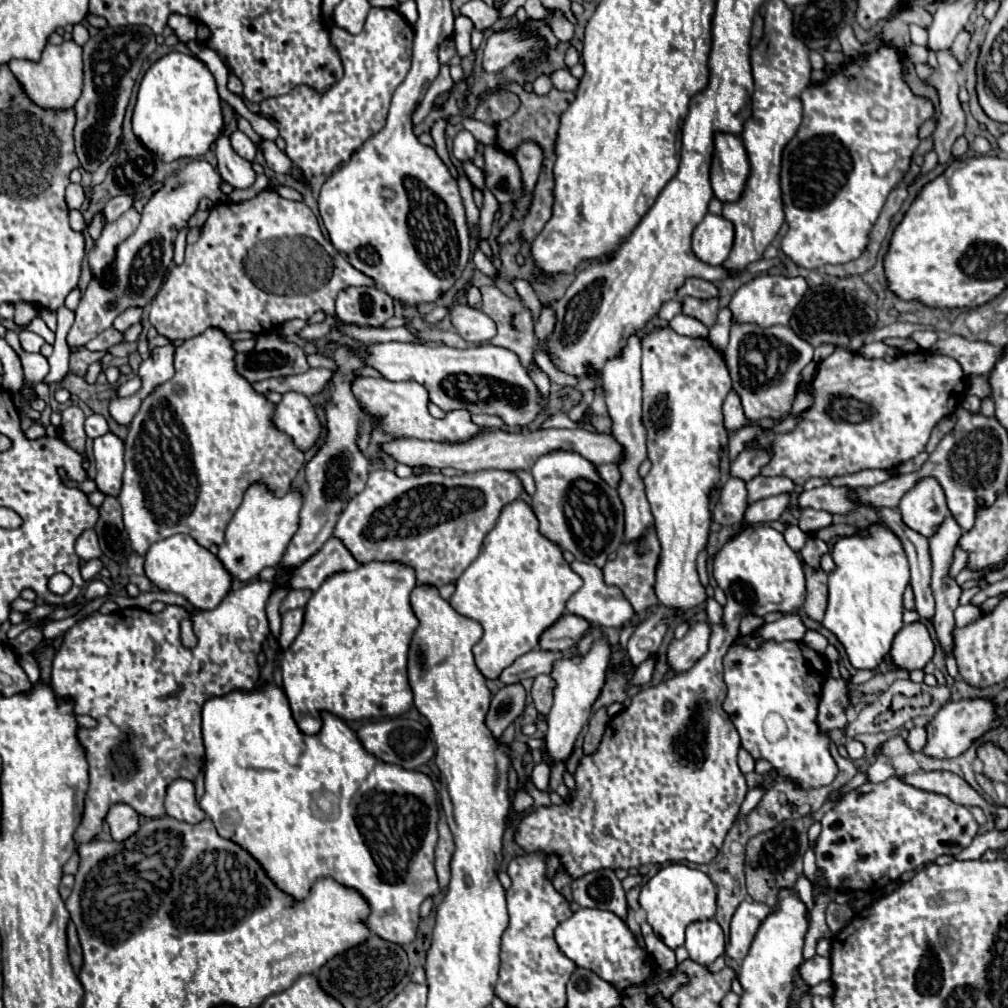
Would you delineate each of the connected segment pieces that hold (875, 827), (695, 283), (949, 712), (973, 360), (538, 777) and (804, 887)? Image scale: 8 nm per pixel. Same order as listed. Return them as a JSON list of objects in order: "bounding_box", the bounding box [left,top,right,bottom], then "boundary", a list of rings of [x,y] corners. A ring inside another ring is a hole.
[{"bounding_box":[814,777,978,893],"boundary":[[[890,777],[882,783],[864,783],[850,791],[822,817],[822,833],[814,843],[816,867],[836,893],[876,891],[906,871],[922,869],[940,855],[958,855],[978,833],[972,813],[944,795],[926,793]]]},{"bounding_box":[678,279,718,299],"boundary":[[[688,279],[688,283],[678,291],[678,299],[682,297],[698,297],[698,299],[718,299],[718,289],[708,283],[708,281],[702,281],[702,279]]]},{"bounding_box":[922,699,1000,759],"boundary":[[[986,699],[950,701],[928,723],[928,727],[926,727],[928,741],[922,749],[922,753],[926,757],[934,757],[934,759],[952,759],[956,755],[962,755],[972,745],[972,741],[982,737],[990,727],[998,725],[998,717],[1000,717],[1000,713],[992,705],[992,701],[986,701]]]},{"bounding_box":[932,335,1004,377],"boundary":[[[948,335],[936,341],[932,351],[940,355],[954,357],[968,377],[990,375],[996,363],[1004,355],[1002,345],[992,345],[988,341],[968,341],[960,335]]]},{"bounding_box":[532,763,550,791],"boundary":[[[536,763],[532,767],[532,783],[540,791],[546,791],[548,789],[548,777],[550,777],[550,767],[546,763]]]},{"bounding_box":[796,877,814,921],"boundary":[[[800,877],[798,883],[796,883],[796,891],[798,891],[802,903],[806,905],[806,919],[810,921],[810,913],[812,913],[812,909],[814,909],[814,899],[812,899],[812,885],[810,885],[810,881],[808,881],[806,877]]]}]

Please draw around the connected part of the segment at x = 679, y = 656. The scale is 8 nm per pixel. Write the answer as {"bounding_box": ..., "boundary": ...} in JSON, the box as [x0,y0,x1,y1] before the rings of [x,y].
{"bounding_box":[668,621,710,673],"boundary":[[[698,621],[688,629],[684,639],[674,639],[668,647],[668,663],[672,665],[672,669],[676,669],[678,673],[688,671],[708,651],[710,633],[710,623]]]}

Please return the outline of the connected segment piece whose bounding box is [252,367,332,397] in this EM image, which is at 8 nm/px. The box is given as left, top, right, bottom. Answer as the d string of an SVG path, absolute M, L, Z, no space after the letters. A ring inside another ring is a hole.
M320 367L320 369L308 369L304 375L290 375L288 379L264 379L260 383L254 383L252 387L260 395L266 395L270 391L282 395L288 391L296 391L306 397L314 397L326 391L330 385L332 385L332 371Z

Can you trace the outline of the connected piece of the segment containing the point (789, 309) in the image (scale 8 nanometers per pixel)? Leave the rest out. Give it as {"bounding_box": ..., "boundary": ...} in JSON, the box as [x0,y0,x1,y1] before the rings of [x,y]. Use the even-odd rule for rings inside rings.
{"bounding_box":[730,275,808,327],"boundary":[[[760,275],[748,285],[740,287],[730,301],[730,311],[734,323],[754,323],[758,327],[774,327],[774,325],[788,325],[790,317],[800,303],[802,295],[806,293],[808,285],[802,277],[778,277],[778,275]]]}

